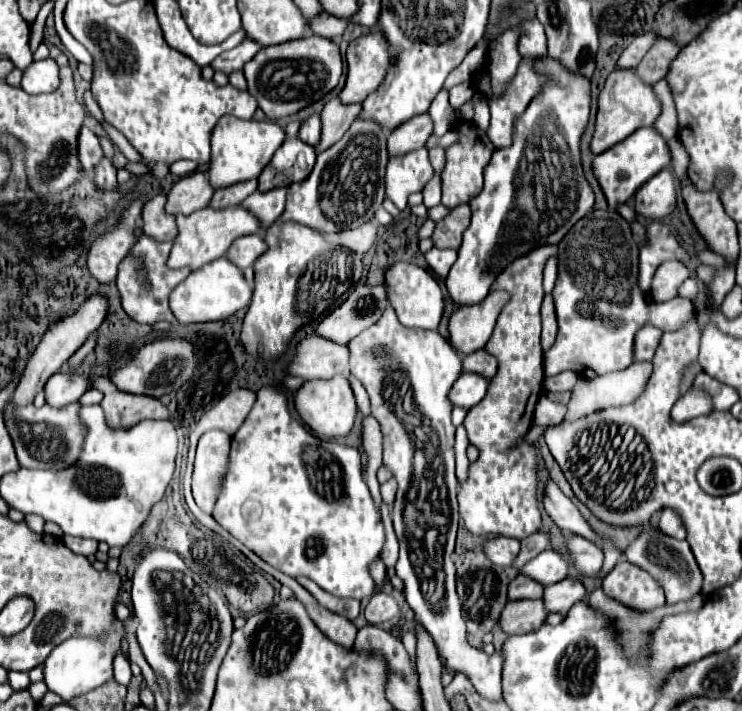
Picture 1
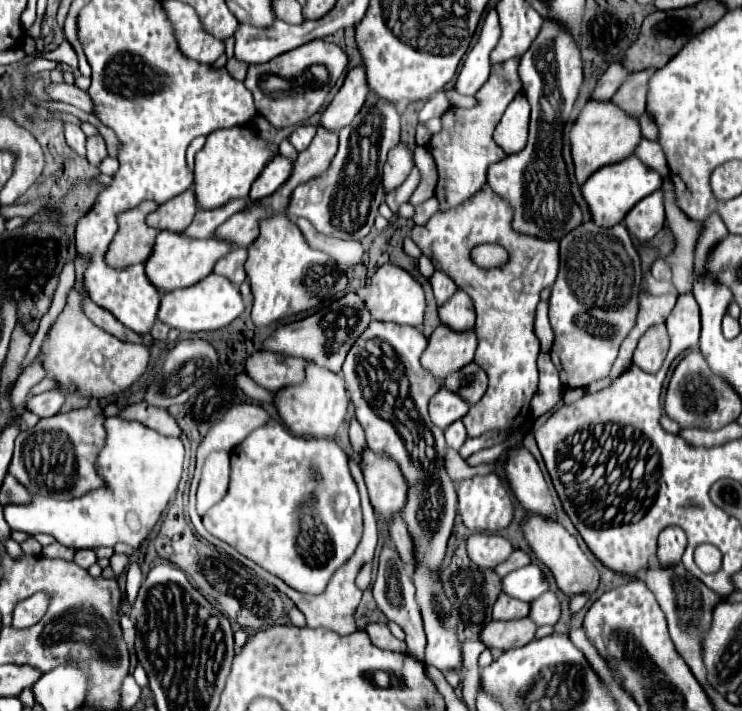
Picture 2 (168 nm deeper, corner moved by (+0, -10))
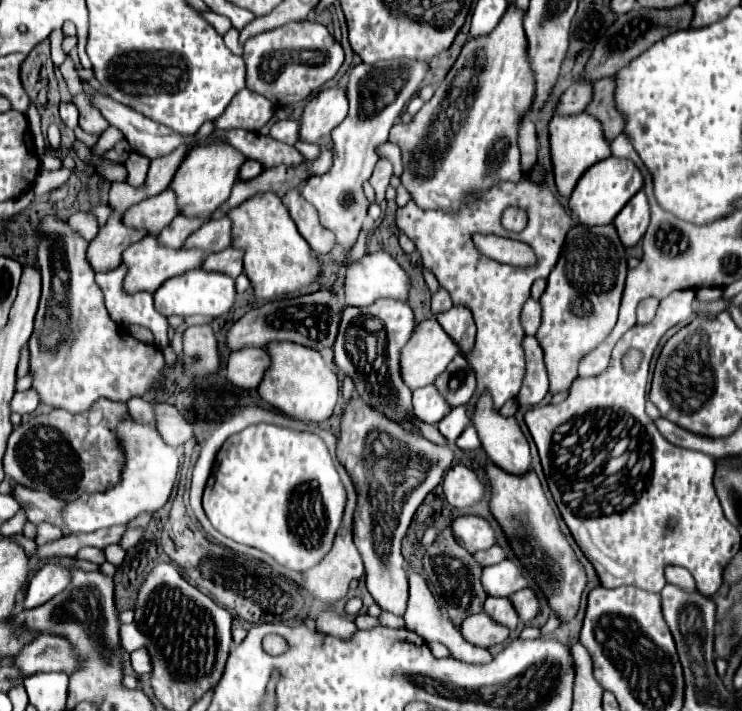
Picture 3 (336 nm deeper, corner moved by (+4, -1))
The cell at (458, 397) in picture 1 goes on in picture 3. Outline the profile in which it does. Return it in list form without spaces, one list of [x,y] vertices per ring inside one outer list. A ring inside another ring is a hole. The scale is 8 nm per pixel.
[[[434,384],[414,390],[412,404],[416,418],[428,424],[438,424],[450,412],[450,404],[442,398],[442,394],[438,394]]]

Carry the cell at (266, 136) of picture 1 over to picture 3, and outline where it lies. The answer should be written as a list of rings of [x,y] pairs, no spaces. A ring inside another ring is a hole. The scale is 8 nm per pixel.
[[[212,140],[206,146],[196,146],[186,154],[182,166],[178,168],[170,188],[176,192],[178,208],[182,214],[190,216],[208,216],[212,214],[220,204],[224,204],[230,198],[230,190],[234,182],[238,180],[240,166],[246,162],[246,156],[240,154],[236,148],[232,148],[224,140]]]

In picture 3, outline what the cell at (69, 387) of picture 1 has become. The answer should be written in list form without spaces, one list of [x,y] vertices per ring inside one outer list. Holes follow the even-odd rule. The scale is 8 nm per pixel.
[[[24,390],[24,392],[16,392],[12,402],[10,402],[10,408],[12,412],[18,412],[18,414],[30,414],[36,410],[36,406],[40,404],[40,398],[38,398],[38,392],[36,390]]]

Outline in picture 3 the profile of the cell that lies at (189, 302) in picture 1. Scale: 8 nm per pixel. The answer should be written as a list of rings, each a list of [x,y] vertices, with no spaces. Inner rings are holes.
[[[196,268],[196,270],[190,270],[182,276],[174,276],[170,280],[166,280],[156,292],[154,292],[154,302],[156,302],[156,310],[164,316],[196,316],[196,314],[202,314],[202,316],[212,316],[212,318],[218,318],[222,314],[226,314],[234,302],[236,302],[236,288],[234,288],[234,280],[226,274],[220,274],[220,272],[208,272],[208,270],[202,270],[202,268]]]

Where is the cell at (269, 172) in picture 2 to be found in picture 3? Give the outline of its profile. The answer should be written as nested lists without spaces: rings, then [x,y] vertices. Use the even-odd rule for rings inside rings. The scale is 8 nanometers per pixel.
[[[246,160],[246,164],[242,164],[240,168],[240,180],[250,180],[256,178],[258,174],[262,174],[264,166],[258,160]]]

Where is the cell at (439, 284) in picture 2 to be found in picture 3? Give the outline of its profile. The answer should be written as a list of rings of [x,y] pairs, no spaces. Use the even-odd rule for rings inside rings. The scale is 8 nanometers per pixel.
[[[438,288],[438,292],[432,294],[432,312],[438,314],[438,312],[448,310],[448,308],[452,308],[452,298],[444,288]]]

